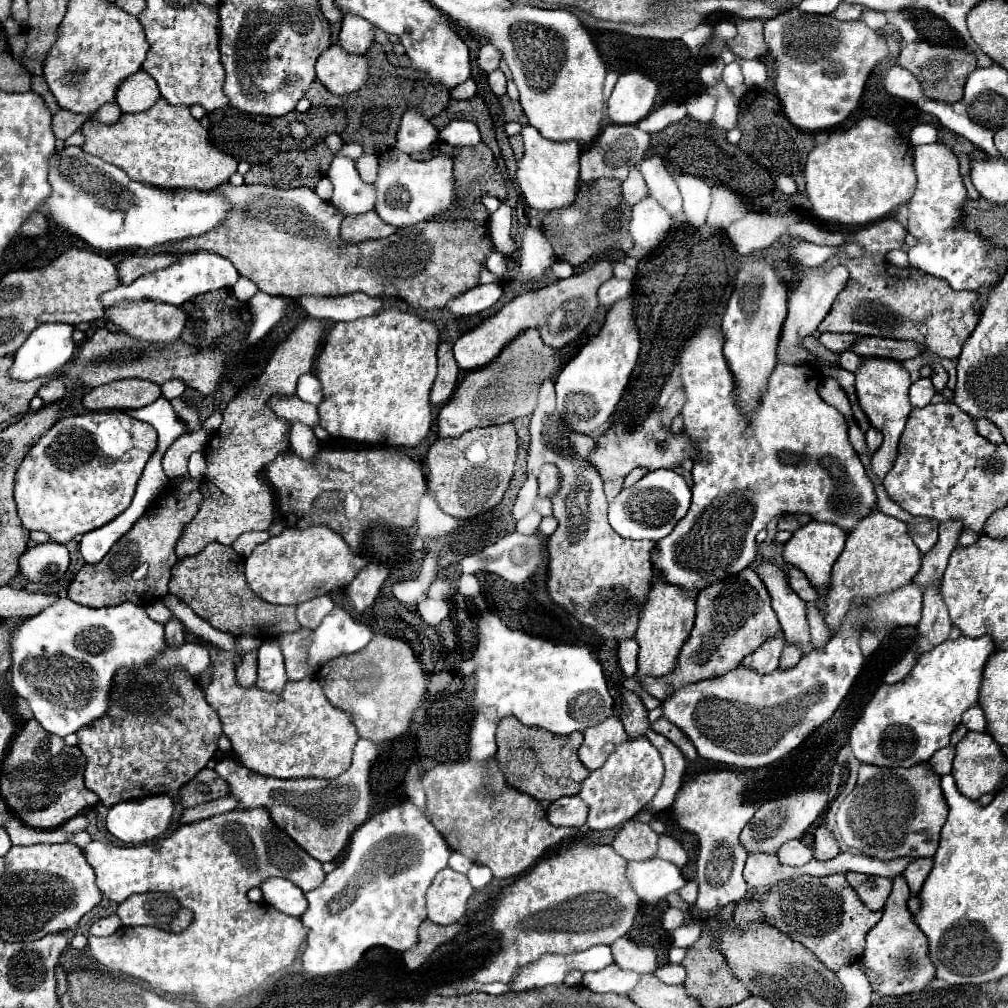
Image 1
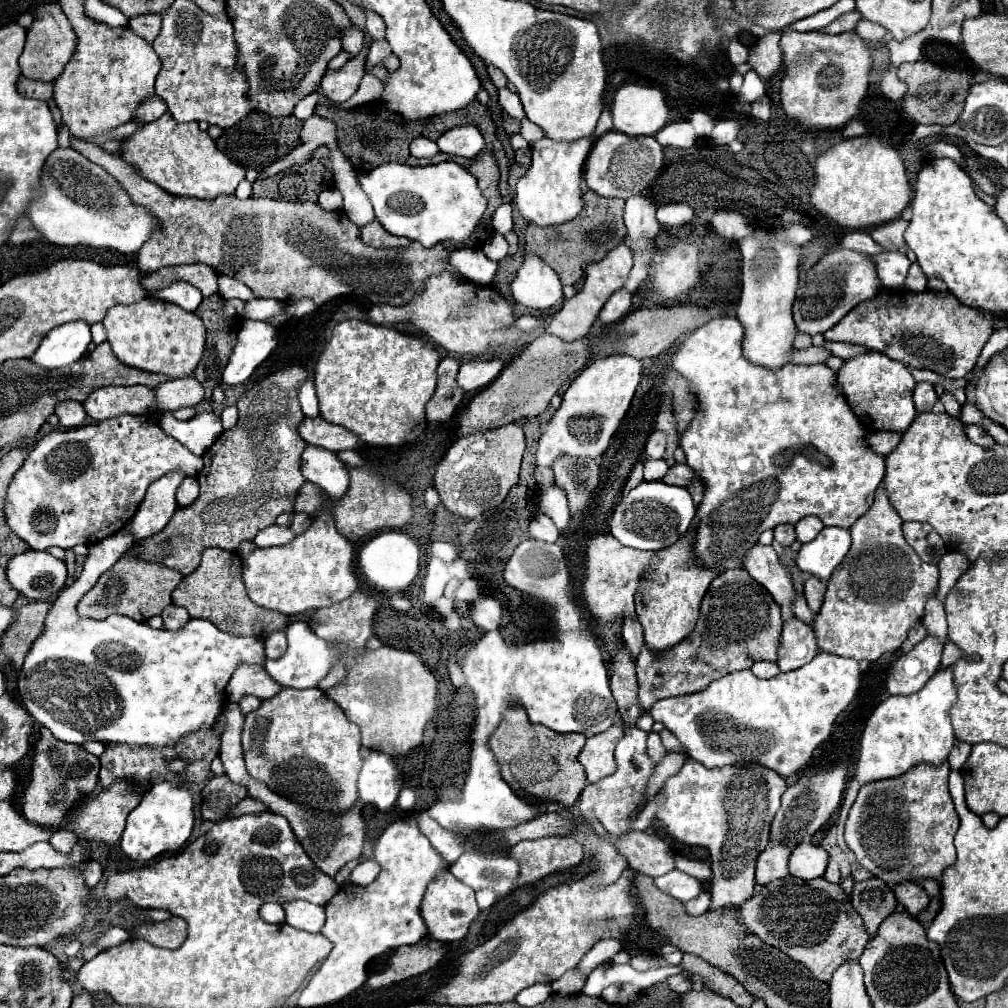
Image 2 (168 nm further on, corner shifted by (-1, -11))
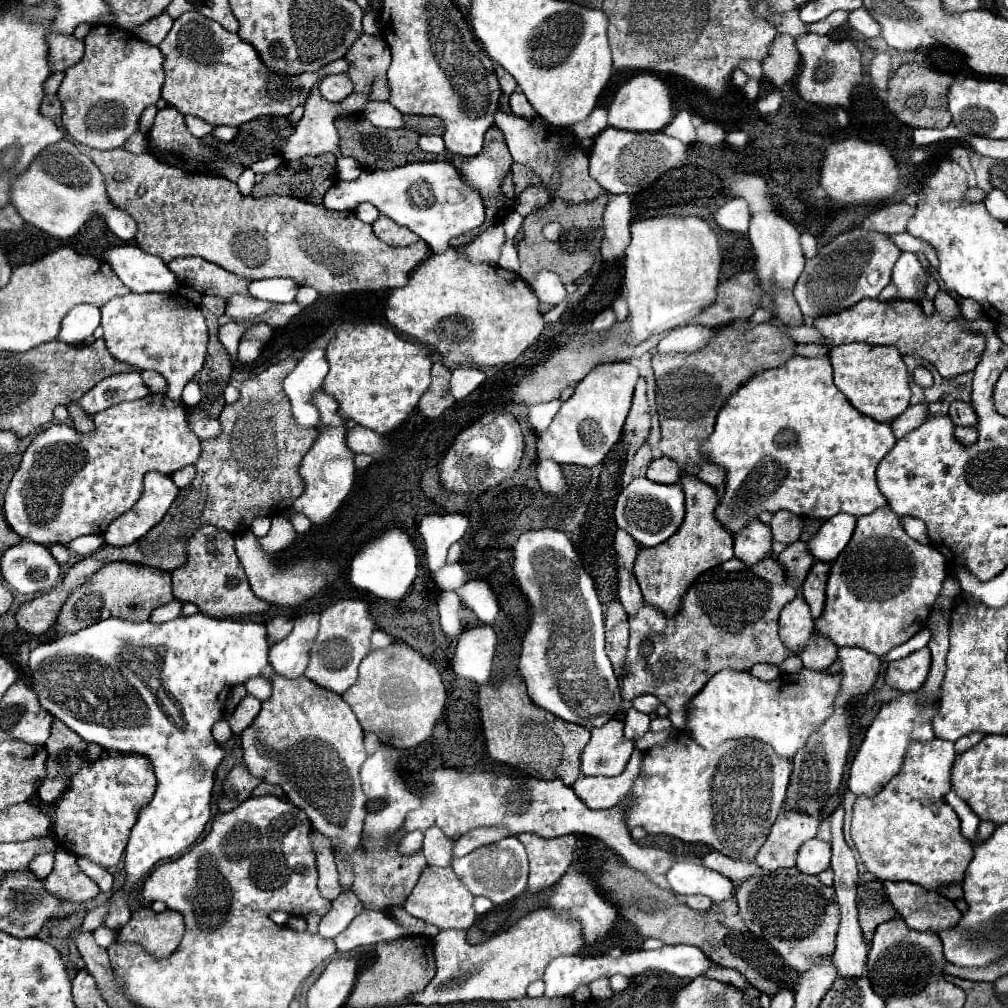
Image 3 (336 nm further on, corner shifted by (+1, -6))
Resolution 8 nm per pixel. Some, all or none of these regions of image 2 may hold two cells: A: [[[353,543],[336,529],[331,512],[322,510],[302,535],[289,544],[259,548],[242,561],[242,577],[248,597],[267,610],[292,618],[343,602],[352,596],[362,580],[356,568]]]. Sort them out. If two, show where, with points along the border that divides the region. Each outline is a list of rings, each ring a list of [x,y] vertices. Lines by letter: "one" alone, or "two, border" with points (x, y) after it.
A: one

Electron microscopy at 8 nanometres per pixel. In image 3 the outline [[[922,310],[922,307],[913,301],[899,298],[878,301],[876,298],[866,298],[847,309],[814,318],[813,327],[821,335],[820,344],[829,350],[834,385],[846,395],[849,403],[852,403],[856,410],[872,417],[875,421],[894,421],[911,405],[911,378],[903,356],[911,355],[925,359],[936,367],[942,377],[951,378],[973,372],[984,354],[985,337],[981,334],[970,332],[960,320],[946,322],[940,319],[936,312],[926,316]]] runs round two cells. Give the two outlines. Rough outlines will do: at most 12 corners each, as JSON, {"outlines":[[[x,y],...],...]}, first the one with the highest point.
{"outlines":[[[866,298],[814,318],[821,346],[896,347],[944,378],[973,372],[985,337],[913,301]],[[896,347],[829,350],[834,385],[856,410],[891,422],[910,406]]]}

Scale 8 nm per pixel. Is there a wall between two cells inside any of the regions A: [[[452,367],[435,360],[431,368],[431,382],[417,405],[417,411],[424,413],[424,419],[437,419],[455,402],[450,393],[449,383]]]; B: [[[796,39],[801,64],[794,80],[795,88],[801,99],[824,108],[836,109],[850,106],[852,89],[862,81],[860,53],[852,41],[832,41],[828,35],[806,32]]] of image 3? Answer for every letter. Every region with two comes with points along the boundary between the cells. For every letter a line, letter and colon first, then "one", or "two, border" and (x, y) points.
A: one
B: one

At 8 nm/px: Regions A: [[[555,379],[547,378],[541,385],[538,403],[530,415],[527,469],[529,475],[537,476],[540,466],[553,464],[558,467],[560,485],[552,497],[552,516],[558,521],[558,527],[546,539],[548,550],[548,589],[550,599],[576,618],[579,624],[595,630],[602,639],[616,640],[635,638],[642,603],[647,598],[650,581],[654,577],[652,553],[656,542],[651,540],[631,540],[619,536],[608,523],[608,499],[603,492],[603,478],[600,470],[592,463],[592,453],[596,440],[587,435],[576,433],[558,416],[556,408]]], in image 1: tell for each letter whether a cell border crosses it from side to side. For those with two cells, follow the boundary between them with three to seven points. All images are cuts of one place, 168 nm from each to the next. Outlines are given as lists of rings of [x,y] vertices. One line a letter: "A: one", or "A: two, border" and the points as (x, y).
A: one

